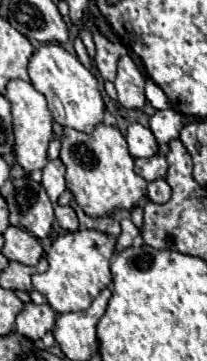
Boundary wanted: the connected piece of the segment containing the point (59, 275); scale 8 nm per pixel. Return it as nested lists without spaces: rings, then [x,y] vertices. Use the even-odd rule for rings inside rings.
[[[84,229],[84,231],[64,233],[52,243],[50,251],[46,253],[50,265],[48,271],[34,275],[32,285],[48,299],[50,307],[56,313],[84,311],[90,307],[90,303],[98,297],[102,289],[112,285],[110,259],[114,253],[116,253],[116,237],[104,231]]]

